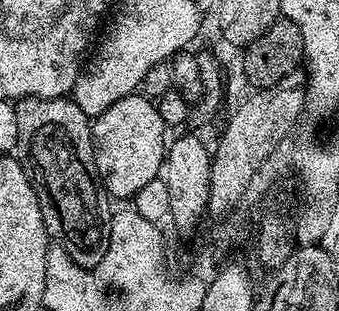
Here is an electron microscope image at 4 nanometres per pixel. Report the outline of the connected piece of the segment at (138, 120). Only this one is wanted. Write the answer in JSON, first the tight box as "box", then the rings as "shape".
{"box":[93,92,168,199],"shape":[[[141,92],[116,100],[108,112],[93,119],[94,163],[98,169],[98,180],[111,199],[133,199],[144,184],[149,184],[162,172],[162,161],[166,159],[168,128],[160,120],[157,105]]]}

